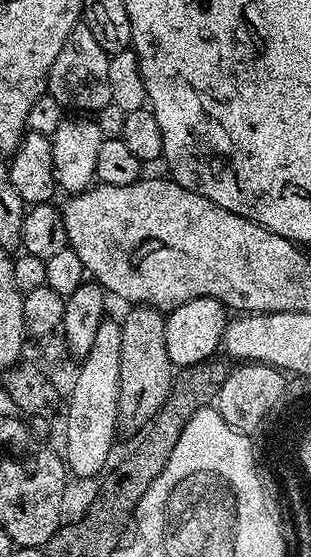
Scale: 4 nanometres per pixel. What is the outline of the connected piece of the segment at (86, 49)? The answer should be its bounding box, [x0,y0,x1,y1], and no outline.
[47,22,111,114]

